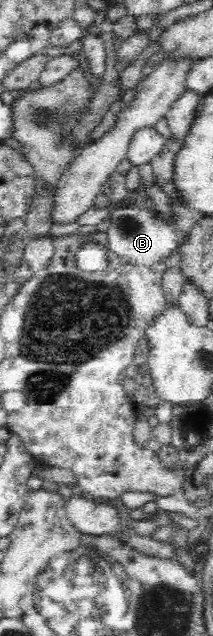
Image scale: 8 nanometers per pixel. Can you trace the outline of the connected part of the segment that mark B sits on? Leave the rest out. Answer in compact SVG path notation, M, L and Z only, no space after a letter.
M140 207L111 208L109 214L111 225L107 232L107 247L124 262L125 265L155 266L169 260L173 250L177 248L177 234L169 222L162 216L157 216L151 209Z

